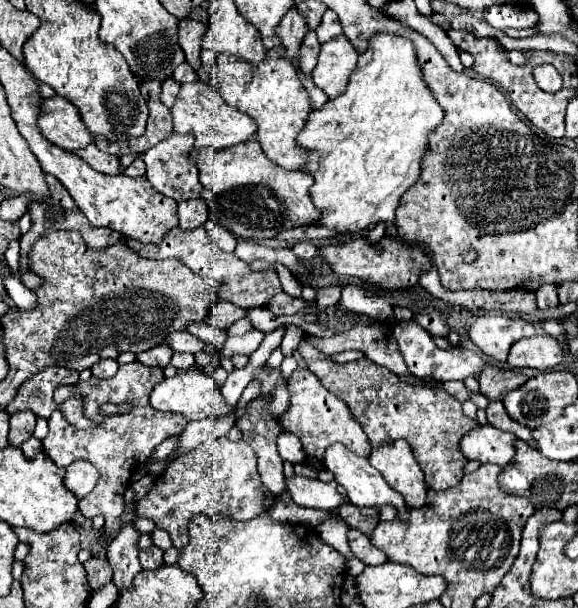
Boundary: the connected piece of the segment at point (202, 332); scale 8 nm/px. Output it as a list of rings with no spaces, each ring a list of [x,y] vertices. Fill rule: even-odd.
[[[193,323],[187,331],[191,331],[193,335],[197,335],[199,339],[203,341],[209,341],[209,343],[215,343],[215,347],[223,347],[225,339],[227,339],[227,331],[221,331],[209,323]]]

